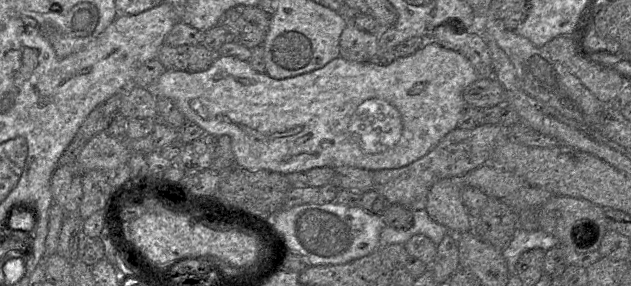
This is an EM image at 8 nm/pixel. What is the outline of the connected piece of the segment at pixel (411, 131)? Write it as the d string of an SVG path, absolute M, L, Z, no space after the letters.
M427 42L418 50L416 51L413 55L410 55L408 57L404 58L397 58L395 59L391 64L387 66L381 66L378 65L372 61L368 62L351 62L343 59L342 57L338 57L328 64L326 64L324 67L314 70L309 73L301 74L298 76L290 77L290 78L285 78L281 80L273 79L270 76L268 76L266 73L261 74L255 71L251 65L249 64L248 61L242 61L236 57L232 56L218 56L213 64L205 71L201 72L184 72L184 71L165 71L156 81L154 84L153 88L146 88L146 89L152 89L153 92L157 97L166 97L170 100L172 100L180 109L180 111L184 114L185 118L187 121L194 122L198 124L203 130L205 131L205 134L207 136L211 137L220 137L222 135L227 135L231 138L231 143L232 143L232 150L234 153L234 156L237 160L237 164L239 168L242 169L247 169L249 171L259 171L259 170L267 170L267 171L272 171L272 172L277 172L283 175L287 175L290 173L296 173L296 172L305 172L308 170L311 170L313 168L317 167L330 167L330 168L338 168L338 167L353 167L353 168L359 168L367 171L377 171L377 170L383 170L383 169L399 169L401 167L407 166L423 156L425 156L427 153L429 153L448 133L453 131L454 129L457 128L458 121L464 112L464 110L467 108L467 104L465 103L464 97L463 97L463 92L464 90L473 82L479 80L480 77L478 76L476 70L470 63L470 61L459 54L456 51L450 50L450 49L445 49L441 47L440 45L436 44L435 42Z

